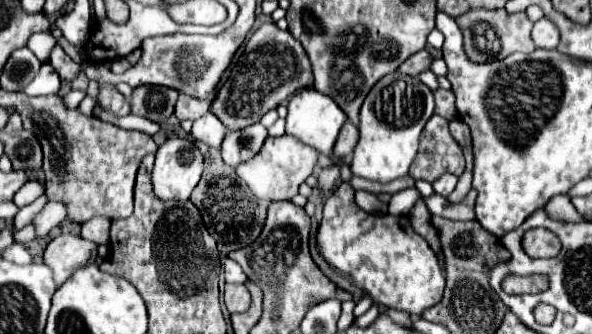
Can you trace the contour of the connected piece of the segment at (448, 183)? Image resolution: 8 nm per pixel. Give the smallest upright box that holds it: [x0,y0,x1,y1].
[433,173,457,197]

